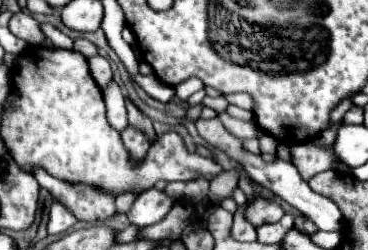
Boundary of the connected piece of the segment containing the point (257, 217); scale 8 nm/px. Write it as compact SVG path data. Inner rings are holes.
M259 197L259 199L247 209L247 219L249 219L255 227L261 227L261 225L265 225L265 223L277 223L283 215L285 215L283 207L281 207L277 201L271 201L271 199L265 199L265 197Z

